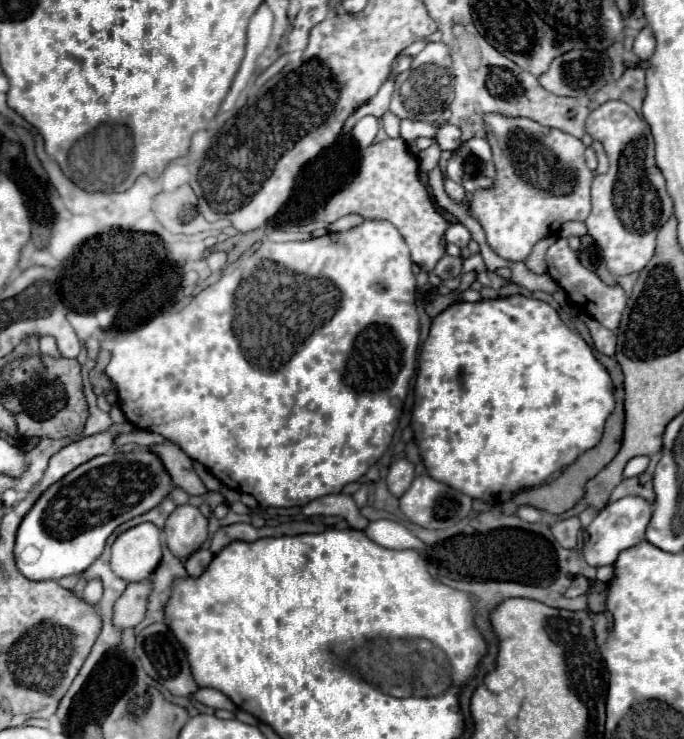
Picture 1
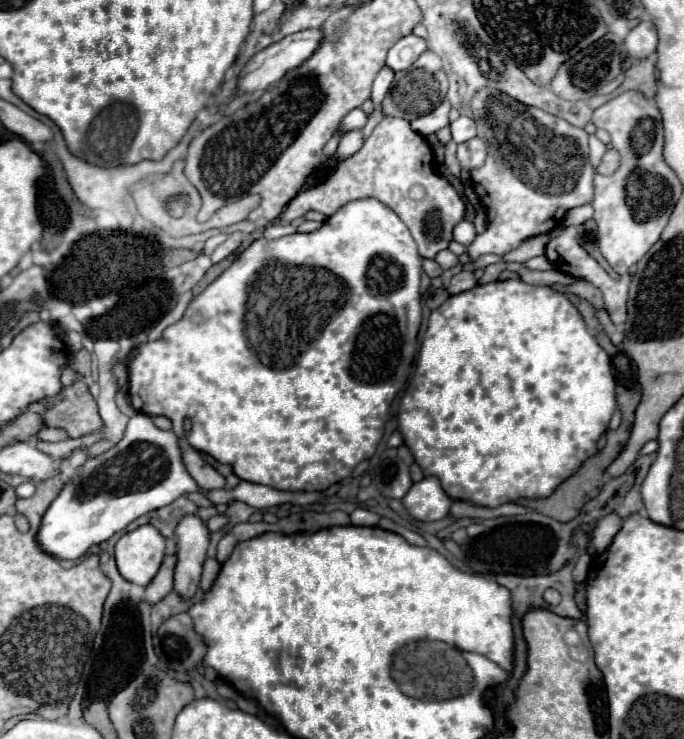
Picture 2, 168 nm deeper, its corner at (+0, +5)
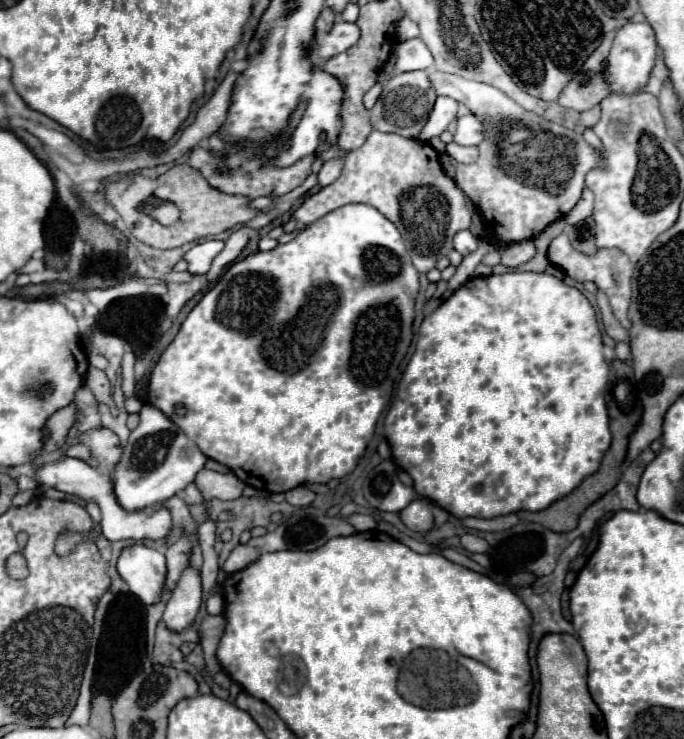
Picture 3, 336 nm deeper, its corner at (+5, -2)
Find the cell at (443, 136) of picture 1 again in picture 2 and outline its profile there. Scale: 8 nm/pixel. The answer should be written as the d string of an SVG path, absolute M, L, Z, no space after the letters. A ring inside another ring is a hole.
M459 116L455 122L451 122L451 134L453 134L453 142L457 142L457 144L467 142L477 136L475 122L467 116Z

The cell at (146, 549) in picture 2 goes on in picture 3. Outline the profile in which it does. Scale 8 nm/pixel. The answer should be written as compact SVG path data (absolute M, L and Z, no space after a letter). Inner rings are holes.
M136 543L122 551L118 573L144 605L154 605L164 591L166 557L158 549Z

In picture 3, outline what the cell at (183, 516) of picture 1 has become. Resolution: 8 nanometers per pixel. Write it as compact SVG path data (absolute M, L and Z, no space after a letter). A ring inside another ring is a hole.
M188 567L182 573L176 589L172 591L170 601L166 603L162 621L170 631L182 633L194 623L200 605L202 605L200 573L194 567Z

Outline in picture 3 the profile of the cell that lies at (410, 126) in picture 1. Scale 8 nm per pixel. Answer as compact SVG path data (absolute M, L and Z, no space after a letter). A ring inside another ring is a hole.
M436 97L434 109L430 113L430 119L428 119L426 127L420 133L420 139L428 141L430 137L438 137L456 119L456 113L458 113L458 101L456 99L452 99L452 97Z

